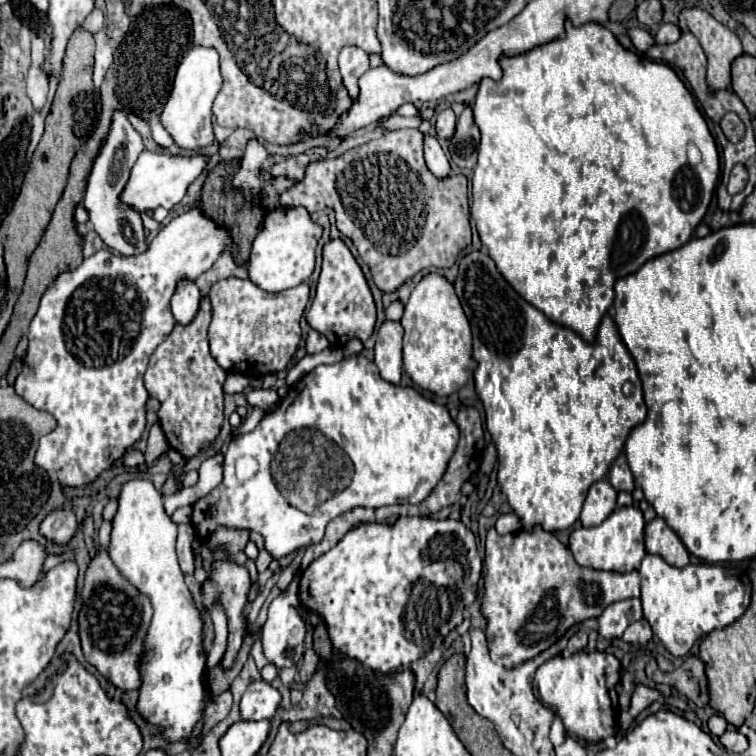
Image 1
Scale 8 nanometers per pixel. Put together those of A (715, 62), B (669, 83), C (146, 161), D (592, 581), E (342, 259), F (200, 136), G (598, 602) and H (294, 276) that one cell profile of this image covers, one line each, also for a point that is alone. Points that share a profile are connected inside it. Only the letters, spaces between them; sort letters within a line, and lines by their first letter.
A
B
C
D G
E
F
H

